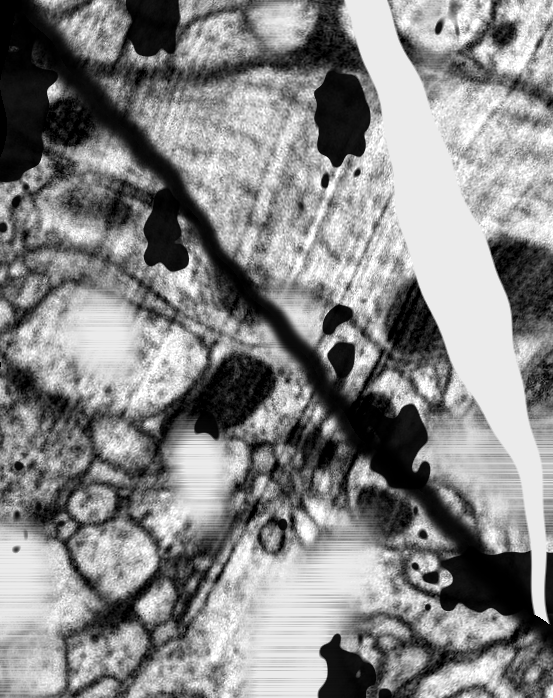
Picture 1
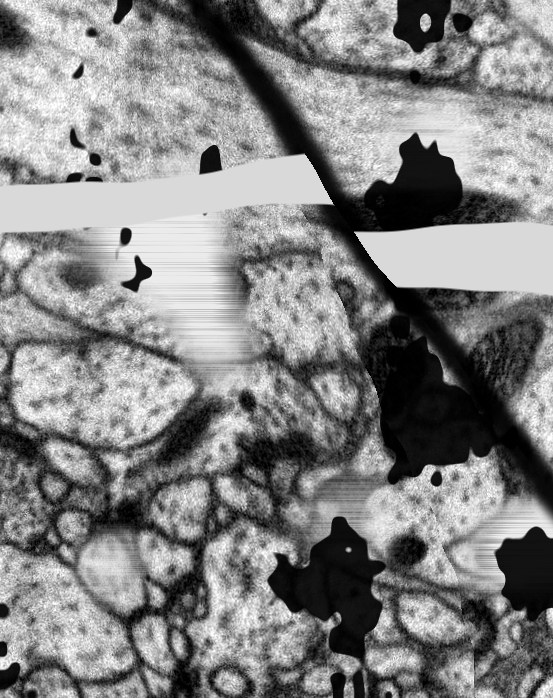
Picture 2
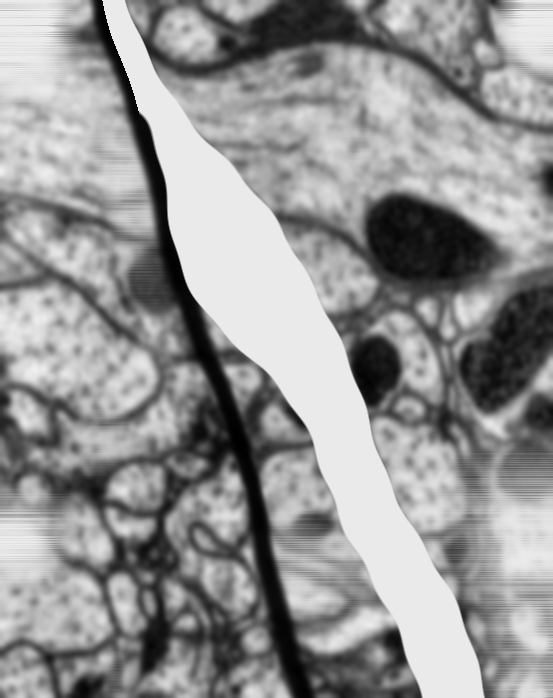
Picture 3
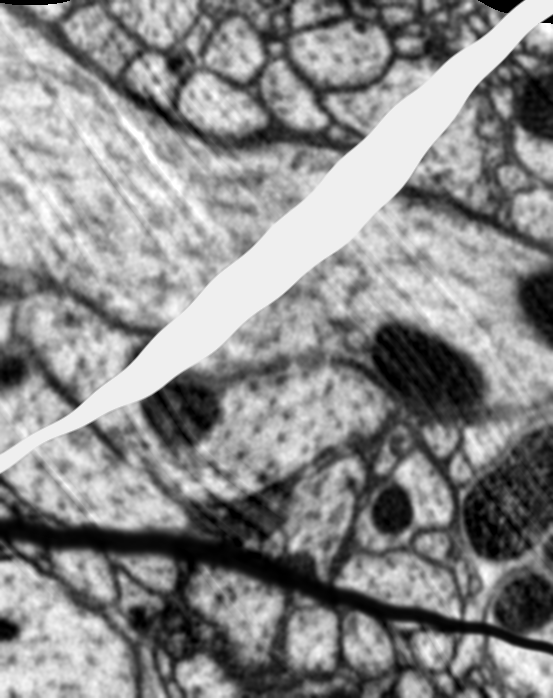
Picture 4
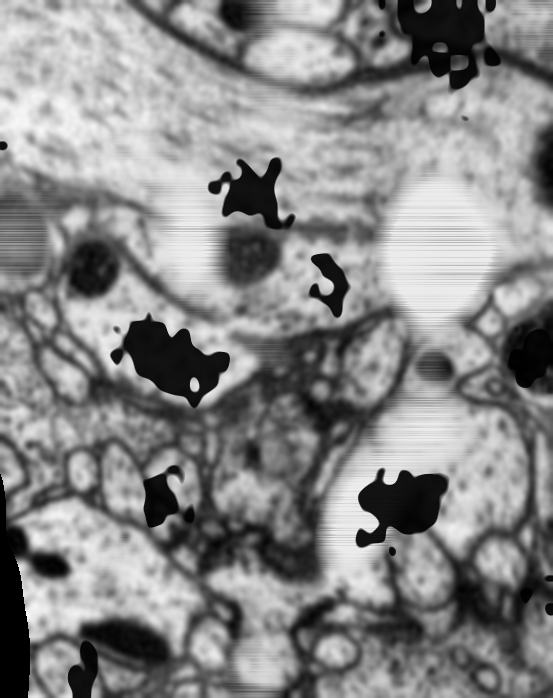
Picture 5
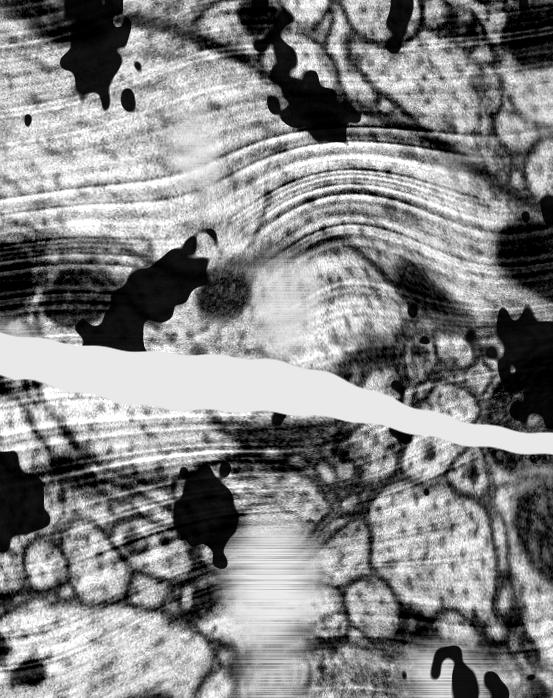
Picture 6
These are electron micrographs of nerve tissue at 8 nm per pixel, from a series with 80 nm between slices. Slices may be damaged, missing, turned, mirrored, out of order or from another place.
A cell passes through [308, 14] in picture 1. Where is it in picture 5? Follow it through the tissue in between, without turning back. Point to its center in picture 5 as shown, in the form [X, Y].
[313, 0]

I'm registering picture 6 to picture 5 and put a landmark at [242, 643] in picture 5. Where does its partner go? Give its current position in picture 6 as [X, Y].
[231, 680]

